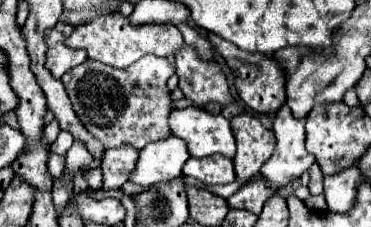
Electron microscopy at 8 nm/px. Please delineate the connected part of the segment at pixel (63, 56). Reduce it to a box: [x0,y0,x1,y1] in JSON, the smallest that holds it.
[45,22,87,78]

